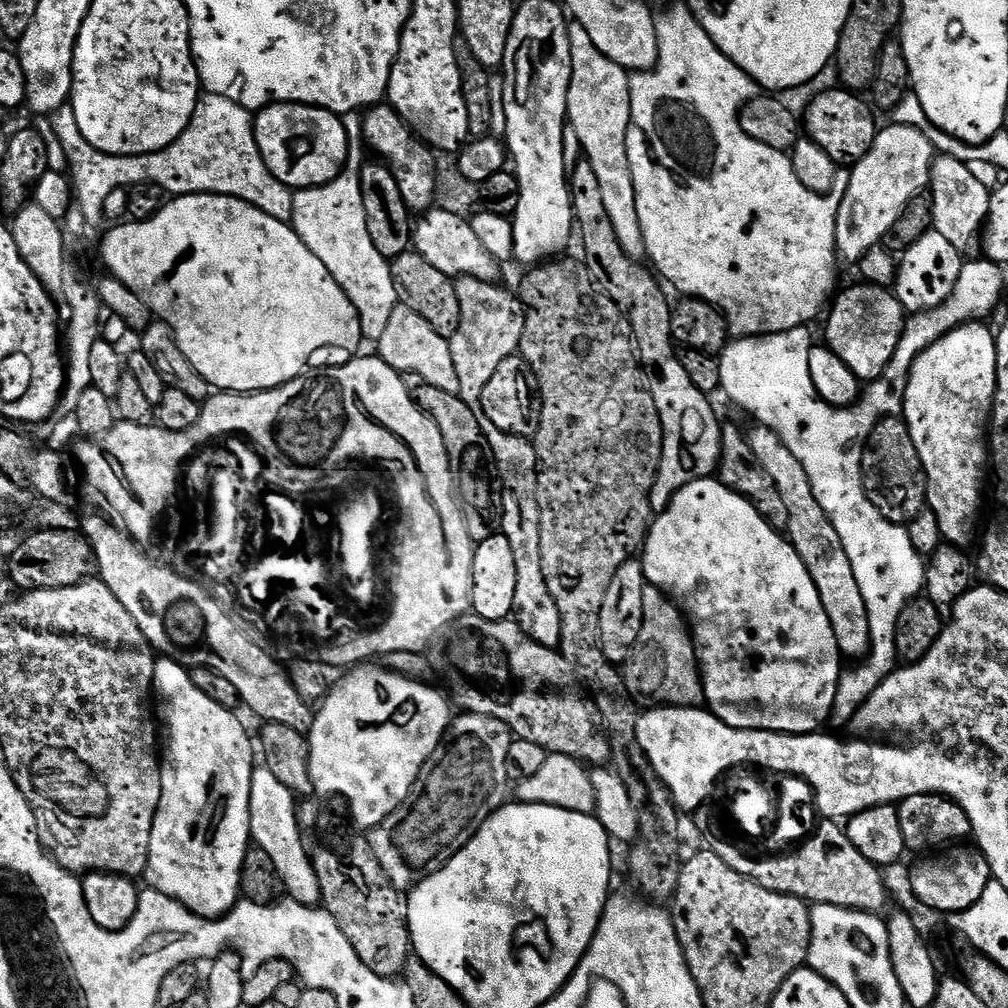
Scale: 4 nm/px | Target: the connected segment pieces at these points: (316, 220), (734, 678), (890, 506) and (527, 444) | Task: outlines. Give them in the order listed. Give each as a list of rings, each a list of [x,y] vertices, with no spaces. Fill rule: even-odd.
[[[355,111],[343,113],[342,119],[348,139],[348,160],[344,170],[338,174],[338,178],[322,186],[299,189],[292,197],[294,210],[290,223],[298,238],[302,238],[302,242],[306,242],[310,251],[321,260],[322,266],[330,270],[334,282],[342,286],[354,310],[358,310],[364,340],[379,342],[390,322],[390,314],[394,314],[398,307],[396,283],[390,261],[374,250],[370,230],[366,230],[366,206],[362,206],[360,185],[360,171],[366,163],[364,118],[359,111]]]
[[[701,478],[682,486],[673,494],[672,501],[663,512],[653,519],[642,549],[642,563],[645,581],[658,591],[665,592],[684,613],[692,634],[692,645],[696,647],[696,660],[700,663],[704,699],[710,711],[722,722],[726,722],[726,726],[767,732],[789,732],[802,736],[817,731],[821,727],[820,723],[823,720],[825,723],[831,717],[842,671],[838,638],[834,638],[834,629],[830,626],[830,618],[826,618],[826,610],[822,610],[822,598],[818,598],[814,578],[810,578],[810,570],[806,570],[802,558],[798,558],[798,550],[794,550],[792,543],[777,529],[768,525],[766,518],[762,518],[762,514],[754,510],[749,500],[742,498],[716,478]]]
[[[885,416],[876,423],[872,433],[868,435],[862,458],[862,478],[870,502],[890,522],[906,526],[919,512],[925,511],[928,498],[928,479],[924,473],[922,462],[918,458],[914,438],[910,438],[908,424],[900,416]]]
[[[461,276],[456,280],[460,321],[458,330],[450,338],[450,354],[454,358],[454,371],[458,374],[458,394],[462,402],[474,410],[478,426],[482,426],[482,434],[488,439],[492,461],[496,463],[496,473],[500,475],[500,490],[504,497],[500,503],[502,511],[498,527],[506,542],[510,542],[510,551],[514,554],[514,566],[518,573],[512,607],[514,619],[531,640],[547,648],[559,649],[562,618],[558,614],[558,606],[554,606],[554,598],[550,598],[550,590],[542,574],[540,511],[536,497],[536,446],[527,436],[511,436],[498,430],[486,418],[480,405],[486,382],[490,382],[490,377],[506,358],[519,353],[524,329],[524,303],[515,291],[507,292],[498,285],[499,283],[479,280],[473,276]]]

